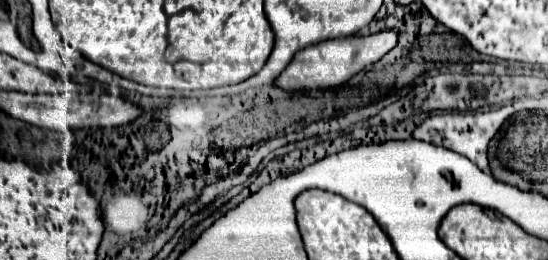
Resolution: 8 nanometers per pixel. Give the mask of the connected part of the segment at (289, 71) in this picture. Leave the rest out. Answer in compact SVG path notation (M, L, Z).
M388 29L376 35L368 35L368 37L338 37L338 39L328 39L328 41L308 45L306 49L294 55L294 59L280 73L274 85L284 91L302 91L302 93L342 87L346 81L358 75L366 65L380 61L396 45L396 41L398 41L398 33L394 33L394 29Z

